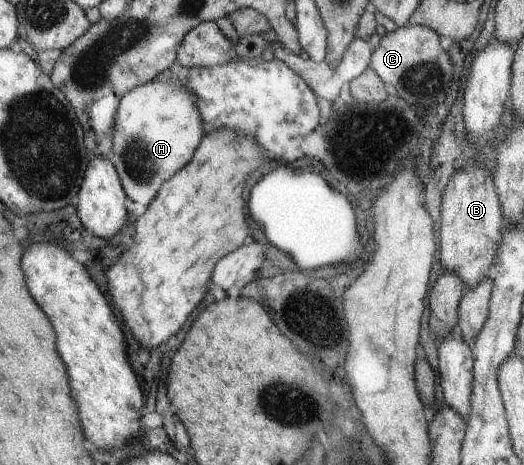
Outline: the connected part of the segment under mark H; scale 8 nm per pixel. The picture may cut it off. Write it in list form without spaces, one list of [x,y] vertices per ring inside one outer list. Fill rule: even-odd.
[[[156,78],[132,89],[123,97],[115,114],[112,148],[107,157],[112,161],[128,199],[143,206],[148,206],[154,200],[158,187],[170,175],[180,172],[180,169],[190,161],[192,153],[195,153],[197,149],[196,145],[199,145],[200,142],[200,131],[202,131],[200,129],[200,119],[193,98],[175,80]]]

